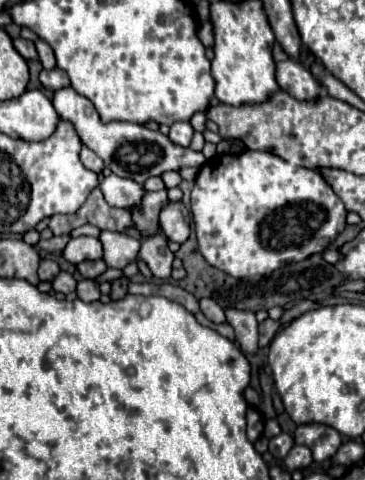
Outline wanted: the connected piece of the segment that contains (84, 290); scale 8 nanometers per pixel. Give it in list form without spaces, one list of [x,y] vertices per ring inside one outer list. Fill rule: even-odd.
[[[84,279],[78,283],[78,289],[76,289],[78,297],[86,303],[92,303],[92,301],[98,301],[100,299],[100,291],[98,291],[98,283],[92,281],[92,279]]]

